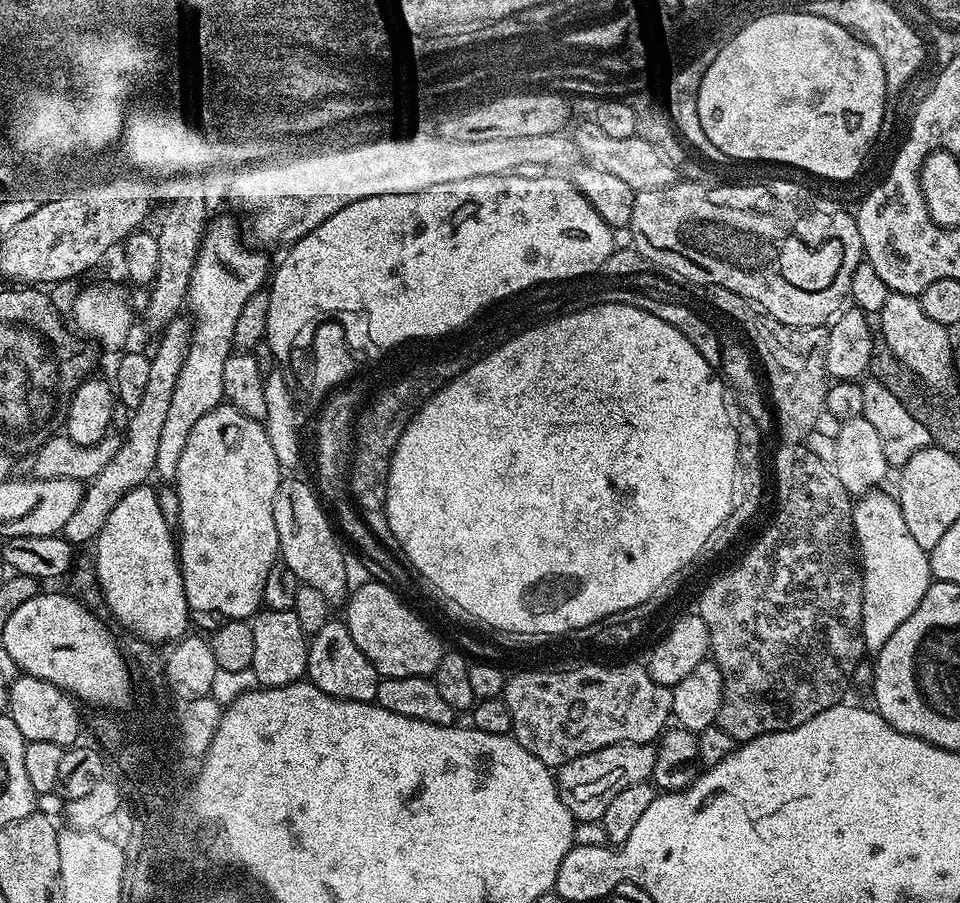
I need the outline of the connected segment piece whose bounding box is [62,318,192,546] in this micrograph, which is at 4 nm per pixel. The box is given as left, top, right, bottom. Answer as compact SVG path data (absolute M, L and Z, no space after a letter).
M175 318L169 321L163 331L159 333L160 345L157 346L156 353L151 353L150 356L150 375L147 379L146 392L138 406L131 409L129 416L132 417L128 420L128 429L125 430L124 434L122 433L120 448L110 459L109 465L103 467L102 472L85 487L84 497L78 506L78 510L74 510L74 514L70 514L70 519L66 521L62 535L73 546L91 545L99 536L102 526L106 526L106 518L110 518L110 510L114 510L114 506L118 506L118 502L122 502L122 498L126 498L126 494L130 494L130 490L145 487L151 481L148 479L153 479L156 470L156 459L158 458L158 441L162 435L162 425L166 422L166 414L170 411L170 394L174 394L174 382L178 382L182 362L188 353L188 343L192 341L192 329L189 321L182 319Z

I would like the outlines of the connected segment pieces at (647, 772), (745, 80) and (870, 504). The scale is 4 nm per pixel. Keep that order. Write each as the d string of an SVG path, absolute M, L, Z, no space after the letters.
M611 744L602 750L582 754L560 765L555 773L556 789L577 821L599 821L607 806L622 790L647 781L654 770L656 744Z
M778 14L773 20L759 21L749 28L736 44L722 54L720 60L714 62L708 78L705 81L705 92L702 93L702 114L709 136L720 143L720 148L734 150L736 156L756 156L760 162L773 160L776 164L789 164L792 168L801 168L812 176L821 176L824 180L852 180L860 172L864 164L864 152L868 144L876 140L880 127L884 124L884 103L890 99L886 86L886 74L882 70L882 58L874 54L874 50L865 44L859 36L847 30L837 21L827 21L826 18L814 17L811 14Z
M873 490L864 493L852 506L852 531L855 543L858 545L858 563L864 577L862 590L862 638L864 647L869 653L875 654L890 642L890 634L918 610L918 602L933 584L932 571L928 565L928 553L910 538L910 530L906 530L906 518L902 518L900 501L895 495L887 496L884 490Z

